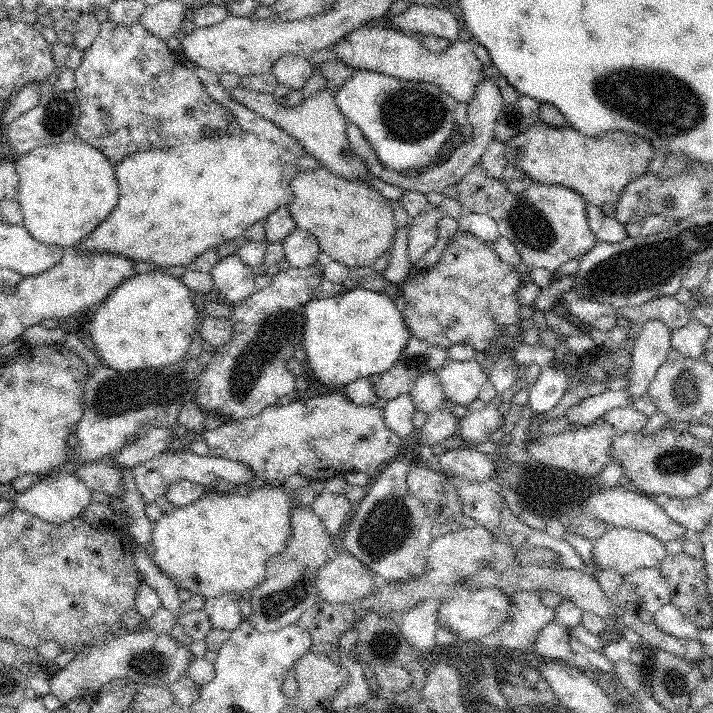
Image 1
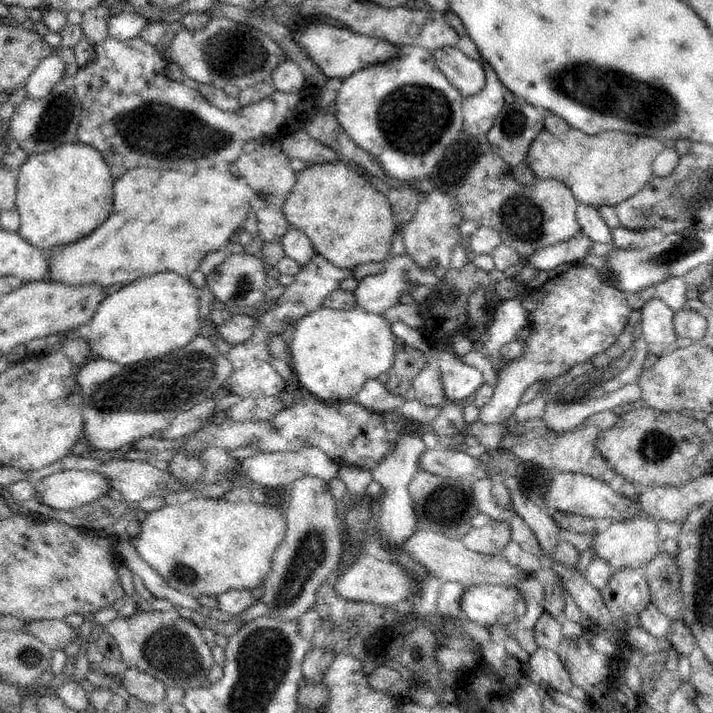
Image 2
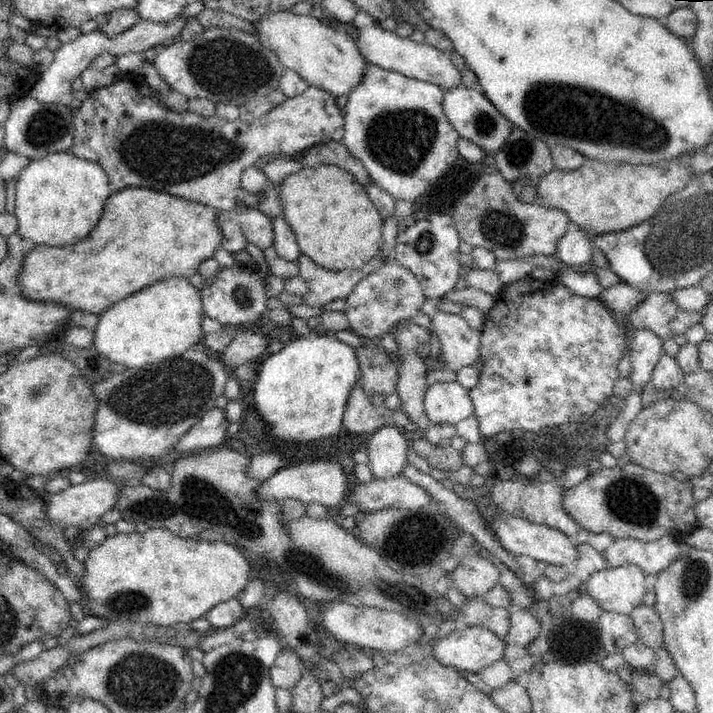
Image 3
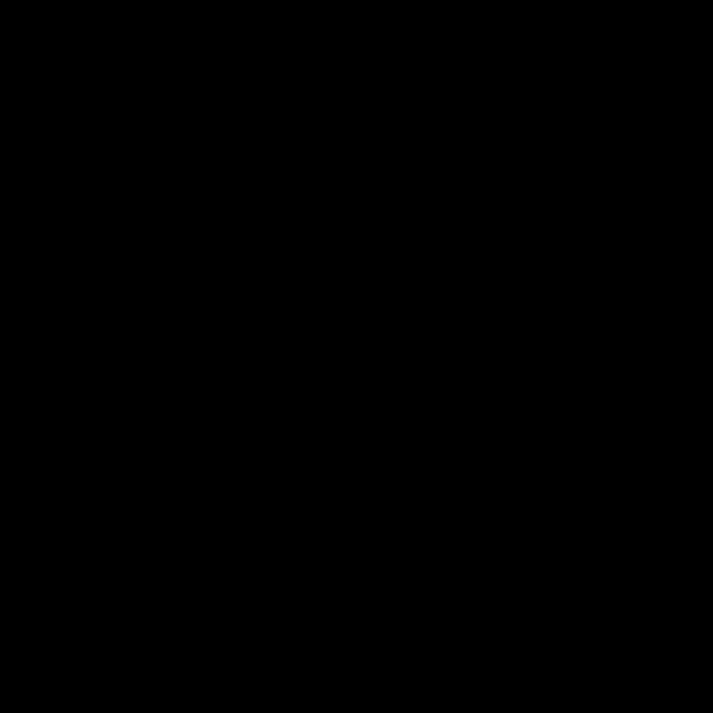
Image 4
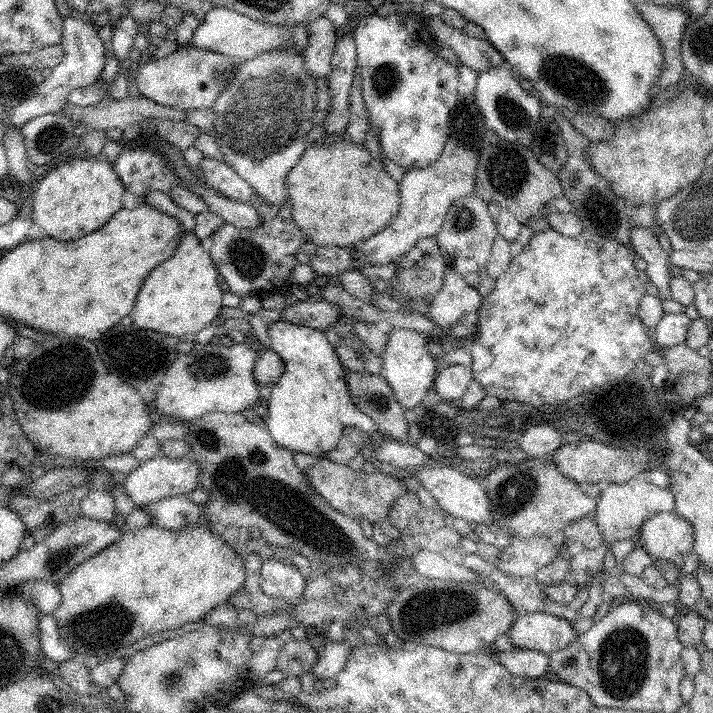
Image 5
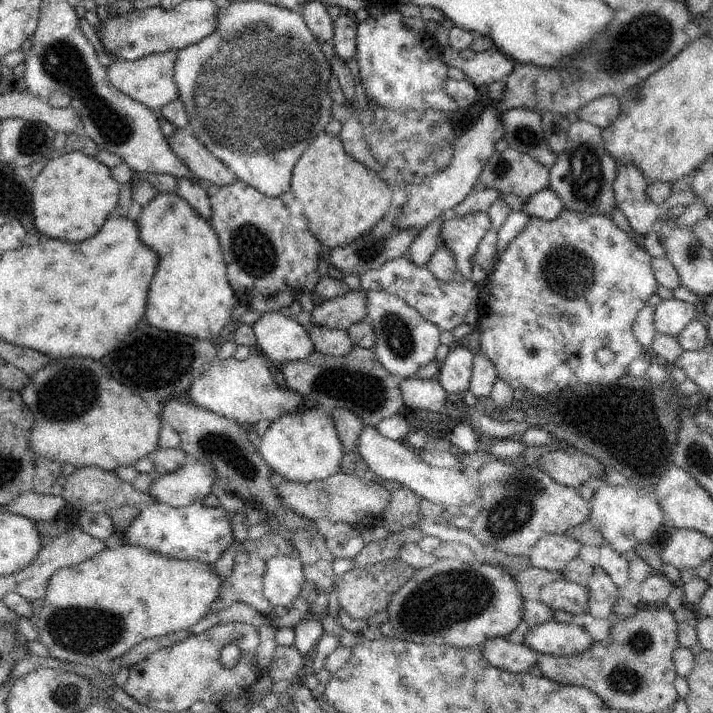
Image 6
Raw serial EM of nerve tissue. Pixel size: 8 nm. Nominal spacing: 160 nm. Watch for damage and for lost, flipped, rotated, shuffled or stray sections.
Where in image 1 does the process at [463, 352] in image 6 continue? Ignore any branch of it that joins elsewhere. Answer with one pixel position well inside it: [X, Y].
[461, 382]

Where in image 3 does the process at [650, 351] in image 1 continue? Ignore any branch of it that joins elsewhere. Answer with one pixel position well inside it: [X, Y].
[646, 348]

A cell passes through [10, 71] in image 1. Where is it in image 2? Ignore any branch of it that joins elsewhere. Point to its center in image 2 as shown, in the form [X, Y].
[4, 58]

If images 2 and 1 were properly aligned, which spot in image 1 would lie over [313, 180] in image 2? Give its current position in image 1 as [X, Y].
[315, 173]

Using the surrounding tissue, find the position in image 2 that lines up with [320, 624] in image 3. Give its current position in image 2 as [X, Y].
[358, 597]

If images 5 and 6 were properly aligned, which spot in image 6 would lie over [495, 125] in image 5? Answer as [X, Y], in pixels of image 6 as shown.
[493, 131]

